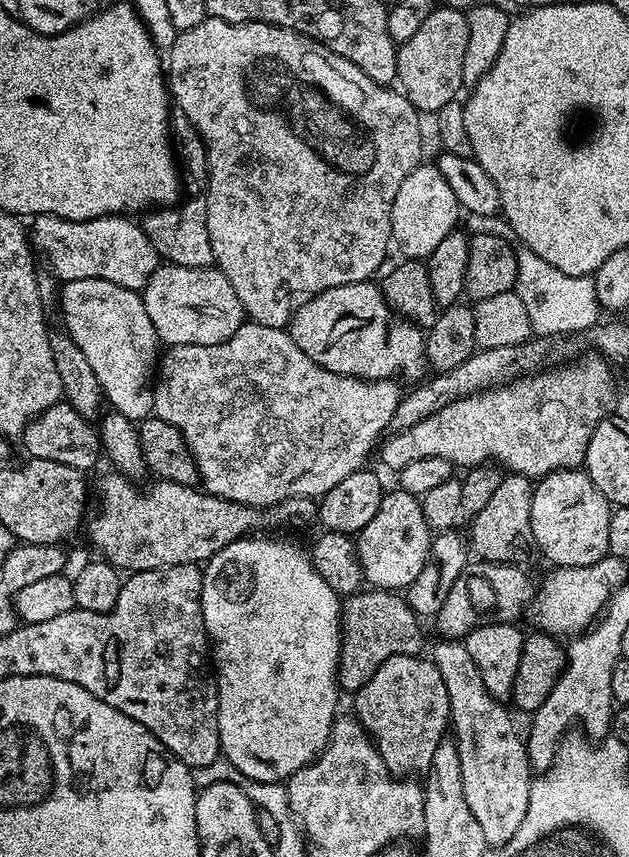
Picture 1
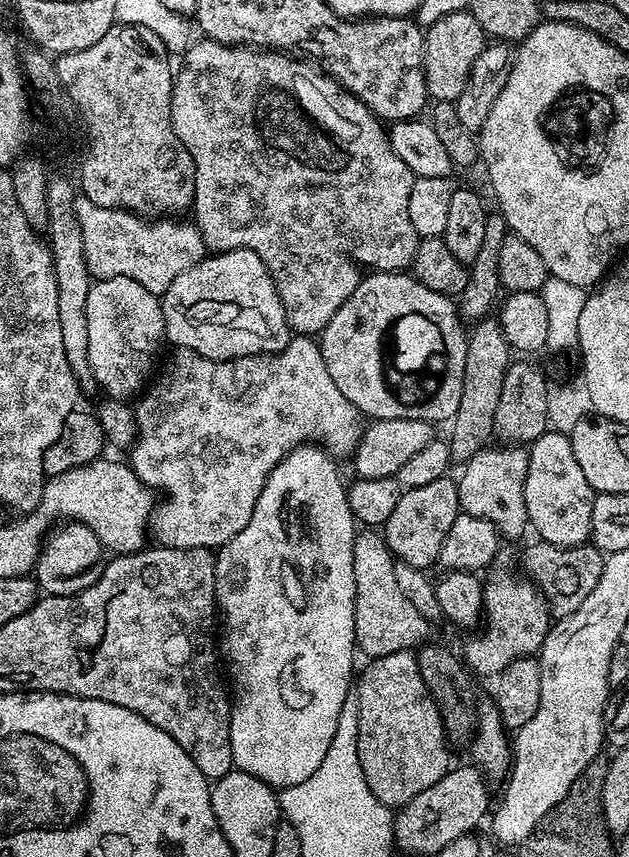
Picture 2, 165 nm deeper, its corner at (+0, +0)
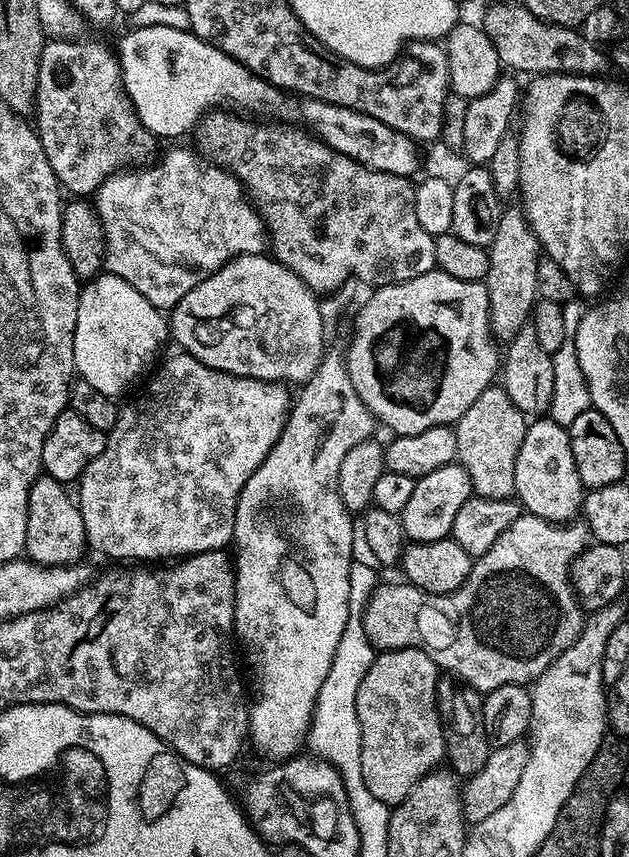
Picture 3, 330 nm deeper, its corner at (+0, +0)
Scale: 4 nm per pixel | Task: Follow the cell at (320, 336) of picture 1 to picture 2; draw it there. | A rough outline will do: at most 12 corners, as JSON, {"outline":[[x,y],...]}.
{"outline":[[407,271],[365,275],[319,333],[372,420],[439,425],[469,333]]}

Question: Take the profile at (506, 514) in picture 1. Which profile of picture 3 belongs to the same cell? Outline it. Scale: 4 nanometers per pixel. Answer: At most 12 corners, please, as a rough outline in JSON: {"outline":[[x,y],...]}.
{"outline":[[503,386],[456,421],[475,495],[507,500],[528,426]]}

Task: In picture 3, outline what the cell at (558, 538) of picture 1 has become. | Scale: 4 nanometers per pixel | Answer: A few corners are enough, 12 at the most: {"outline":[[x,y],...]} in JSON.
{"outline":[[529,423],[515,499],[552,524],[577,519],[586,489],[567,428]]}

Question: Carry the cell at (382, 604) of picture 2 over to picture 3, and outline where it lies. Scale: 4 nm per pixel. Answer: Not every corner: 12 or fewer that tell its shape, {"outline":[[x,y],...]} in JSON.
{"outline":[[522,514],[466,582],[377,586],[380,652],[481,694],[531,685],[584,628],[583,522]]}

